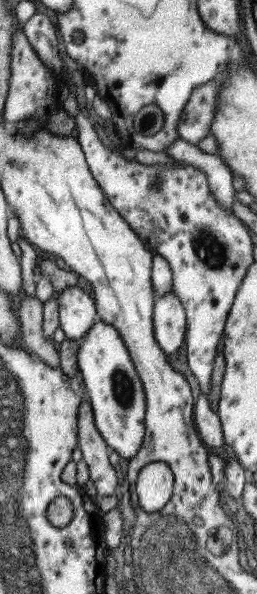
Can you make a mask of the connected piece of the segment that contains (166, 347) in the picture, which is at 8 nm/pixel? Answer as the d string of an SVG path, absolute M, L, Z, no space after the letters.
M171 293L155 296L153 334L166 355L173 354L185 340L186 312L177 296Z

